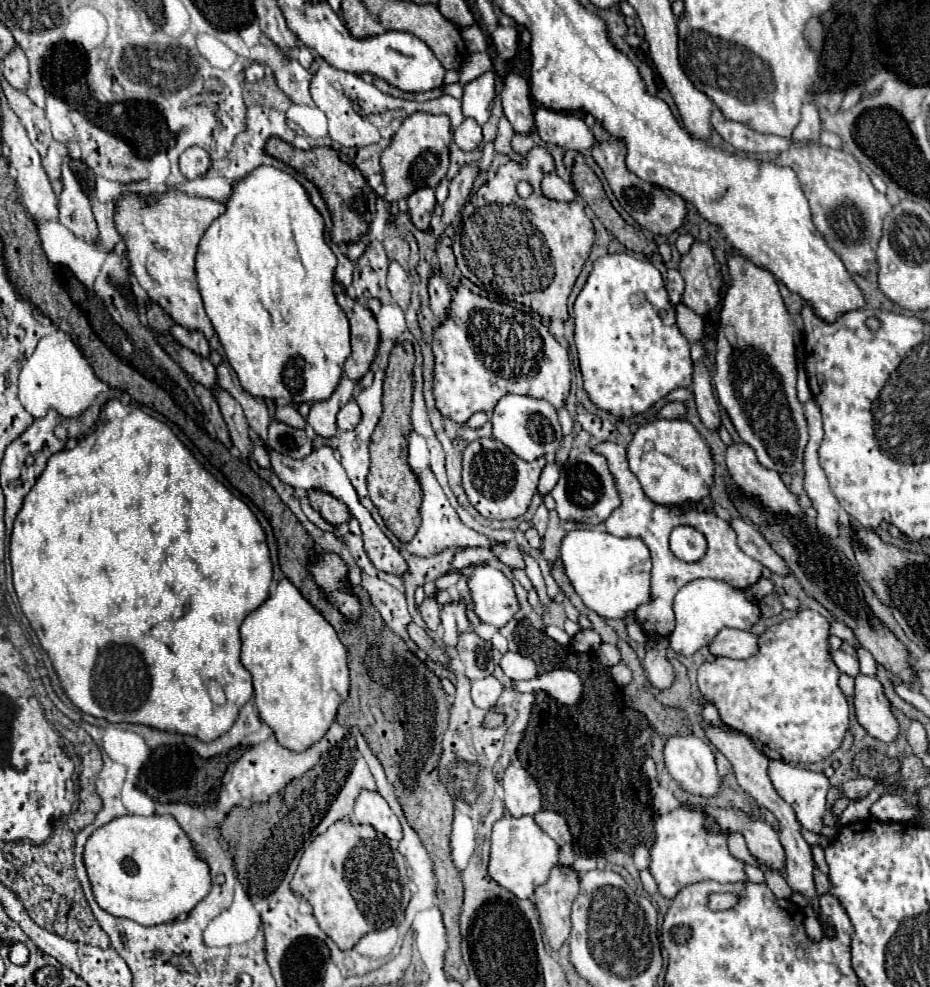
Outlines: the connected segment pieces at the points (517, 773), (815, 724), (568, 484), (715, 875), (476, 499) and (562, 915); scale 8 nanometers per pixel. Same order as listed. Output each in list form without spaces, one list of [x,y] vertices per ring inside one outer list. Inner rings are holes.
[[[508,765],[500,783],[504,789],[504,805],[510,815],[536,815],[542,809],[540,789],[536,781],[520,765]]]
[[[800,611],[798,615],[768,627],[758,637],[758,651],[742,661],[728,657],[716,657],[704,661],[698,669],[698,687],[702,697],[716,705],[720,719],[744,735],[748,735],[754,745],[768,757],[786,763],[810,763],[822,761],[842,743],[848,731],[848,701],[838,687],[840,671],[828,653],[828,619],[818,611]]]
[[[586,449],[574,451],[566,459],[560,469],[560,479],[550,493],[556,501],[556,511],[564,521],[578,521],[578,523],[592,523],[598,525],[610,517],[610,513],[620,505],[620,497],[616,491],[614,477],[608,469],[608,461],[604,455]]]
[[[676,809],[668,815],[658,815],[654,819],[656,841],[650,849],[652,863],[650,873],[658,883],[662,897],[672,899],[682,887],[698,881],[718,881],[732,883],[744,881],[744,863],[734,859],[726,847],[726,835],[712,835],[704,829],[704,815],[690,809]],[[700,847],[700,849],[696,849]]]
[[[476,439],[464,451],[462,465],[462,487],[468,495],[468,501],[476,507],[476,511],[488,519],[518,519],[526,513],[542,469],[546,467],[546,459],[538,457],[528,463],[516,457],[504,443],[490,439]]]
[[[556,865],[544,885],[534,891],[536,909],[548,943],[552,949],[560,949],[570,935],[570,907],[578,893],[578,875],[570,867]]]

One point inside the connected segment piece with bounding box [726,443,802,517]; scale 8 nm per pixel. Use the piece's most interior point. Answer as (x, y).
(750, 476)

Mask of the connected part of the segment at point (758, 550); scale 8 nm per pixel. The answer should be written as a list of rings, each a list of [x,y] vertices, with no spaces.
[[[736,517],[730,521],[734,533],[736,533],[736,539],[738,539],[738,547],[750,555],[752,559],[760,561],[764,567],[768,567],[772,573],[778,573],[778,575],[788,575],[788,567],[784,565],[784,559],[768,545],[768,541],[762,537],[762,533],[746,523],[742,517]]]

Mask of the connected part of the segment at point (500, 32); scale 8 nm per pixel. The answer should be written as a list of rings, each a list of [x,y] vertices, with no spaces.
[[[498,25],[492,31],[492,41],[502,59],[512,59],[518,53],[518,31],[514,27]]]

